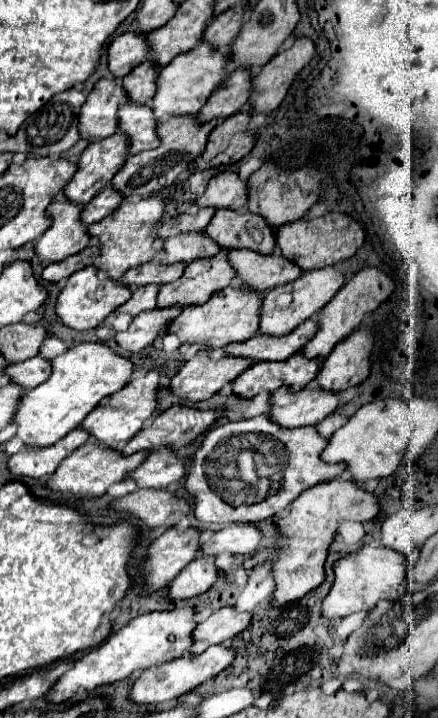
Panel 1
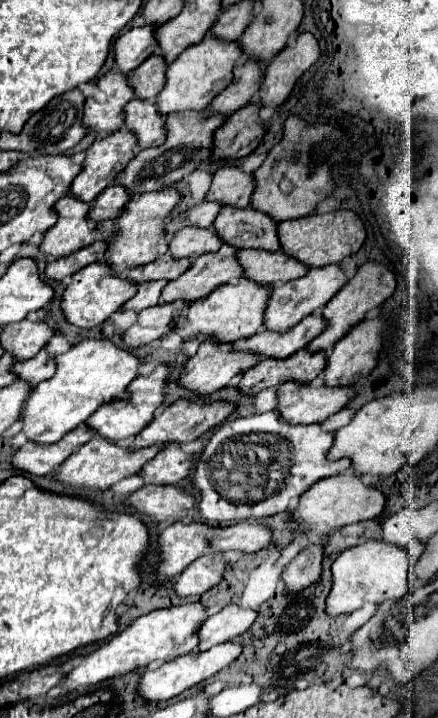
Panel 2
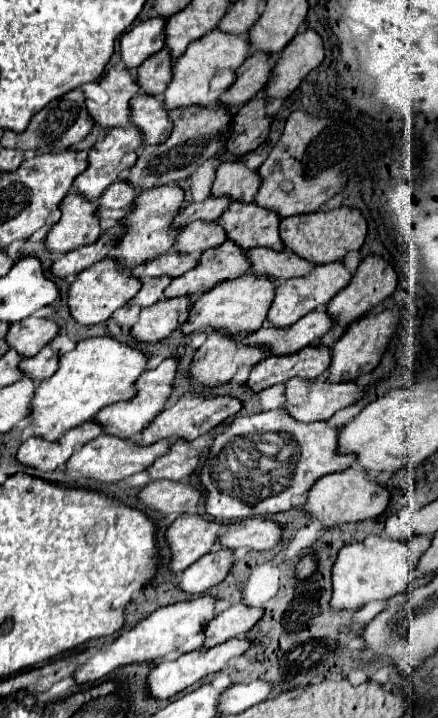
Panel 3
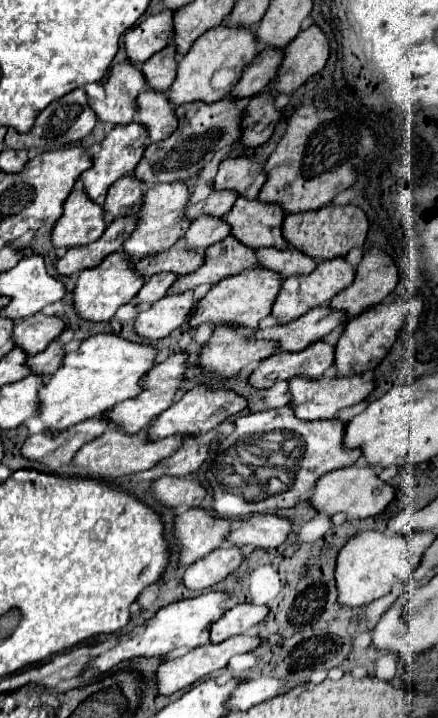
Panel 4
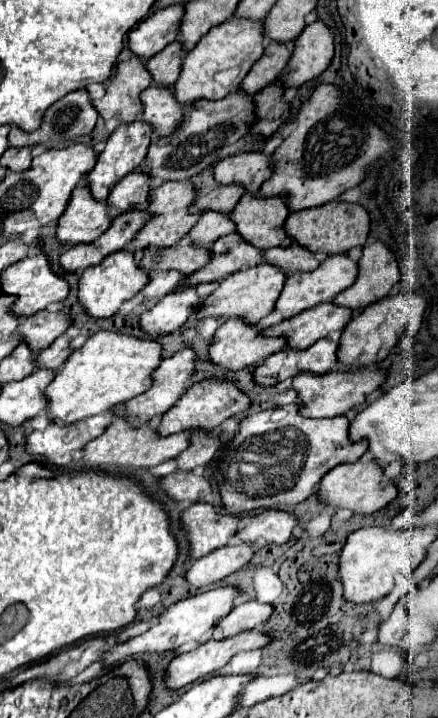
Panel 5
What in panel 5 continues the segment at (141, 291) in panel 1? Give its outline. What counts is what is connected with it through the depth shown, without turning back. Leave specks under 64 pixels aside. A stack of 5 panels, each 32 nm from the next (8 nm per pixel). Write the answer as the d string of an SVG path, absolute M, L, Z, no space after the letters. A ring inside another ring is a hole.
M152 272L148 278L148 284L142 290L144 300L150 302L166 296L170 290L174 290L180 284L180 280L182 280L180 272Z

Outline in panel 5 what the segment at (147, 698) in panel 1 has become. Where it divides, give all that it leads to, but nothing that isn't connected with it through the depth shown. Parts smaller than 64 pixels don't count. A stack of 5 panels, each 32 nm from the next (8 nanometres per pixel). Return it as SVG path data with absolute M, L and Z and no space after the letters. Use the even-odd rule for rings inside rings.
M242 632L242 634L236 634L232 638L226 638L226 640L208 640L206 644L186 652L186 654L180 654L176 656L166 668L164 668L164 682L166 682L166 688L168 690L178 690L178 688L184 688L186 684L192 684L196 680L200 680L202 676L208 676L220 668L224 668L230 658L236 654L236 652L242 652L242 650L256 650L256 648L262 648L268 644L268 636L264 636L262 632Z

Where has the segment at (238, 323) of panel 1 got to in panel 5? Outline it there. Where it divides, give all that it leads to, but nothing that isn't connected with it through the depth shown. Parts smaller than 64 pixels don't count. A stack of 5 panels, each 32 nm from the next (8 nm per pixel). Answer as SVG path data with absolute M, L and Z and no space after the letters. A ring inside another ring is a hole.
M262 262L256 268L248 268L236 274L230 274L228 278L220 280L218 288L206 296L206 300L202 300L196 320L204 320L204 318L240 318L246 324L258 324L264 316L268 316L274 310L274 304L278 300L278 294L284 286L284 272L280 272L278 268Z

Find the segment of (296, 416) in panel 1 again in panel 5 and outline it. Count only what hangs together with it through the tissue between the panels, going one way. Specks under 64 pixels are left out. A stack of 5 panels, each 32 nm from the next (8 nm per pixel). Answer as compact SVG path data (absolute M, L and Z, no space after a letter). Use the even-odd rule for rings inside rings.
M362 368L354 372L332 372L332 374L300 374L292 378L292 390L298 394L300 414L306 418L332 418L340 416L342 412L366 402L368 394L380 388L386 380L384 370L380 368Z

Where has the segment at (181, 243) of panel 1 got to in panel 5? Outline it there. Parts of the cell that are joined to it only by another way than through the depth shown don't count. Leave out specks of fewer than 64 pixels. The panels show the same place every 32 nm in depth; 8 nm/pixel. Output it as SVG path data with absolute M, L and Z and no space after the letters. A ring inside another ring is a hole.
M204 212L198 222L190 228L188 236L194 246L210 246L214 240L234 232L232 220L228 220L226 214L218 212Z

